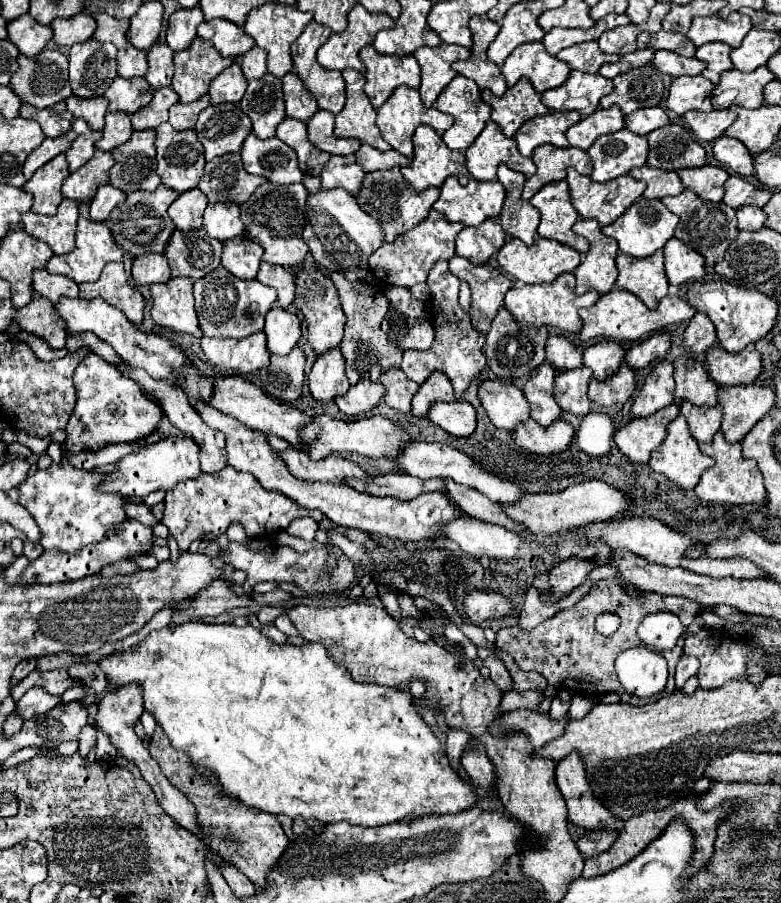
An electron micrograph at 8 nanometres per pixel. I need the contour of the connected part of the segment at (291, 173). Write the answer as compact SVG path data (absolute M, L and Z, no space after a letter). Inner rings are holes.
M249 133L243 141L241 157L245 171L251 175L261 175L267 181L281 185L303 181L297 153L277 137L259 139Z

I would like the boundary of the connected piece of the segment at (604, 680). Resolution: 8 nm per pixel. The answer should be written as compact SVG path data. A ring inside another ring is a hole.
M603 579L597 581L591 587L591 591L581 597L579 603L559 611L555 617L541 623L529 635L523 633L517 625L497 631L495 647L511 653L519 669L541 673L549 685L569 689L571 693L583 693L589 697L599 697L603 693L619 693L623 697L623 703L631 703L631 695L627 695L625 689L621 687L613 663L621 651L637 647L641 643L637 641L635 627L643 619L643 615L645 615L645 597L633 599L625 593L623 585L617 579ZM607 603L627 603L627 617L621 619L619 631L613 633L611 637L599 635L593 627L597 615L607 609Z

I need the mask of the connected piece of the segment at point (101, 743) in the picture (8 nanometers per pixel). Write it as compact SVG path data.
M94 726L97 731L97 747L96 756L98 760L106 760L108 758L114 758L112 756L117 755L116 748L110 742L108 736L103 733L98 727Z

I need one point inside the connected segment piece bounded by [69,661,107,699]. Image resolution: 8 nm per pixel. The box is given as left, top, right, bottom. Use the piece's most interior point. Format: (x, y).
(88, 671)

